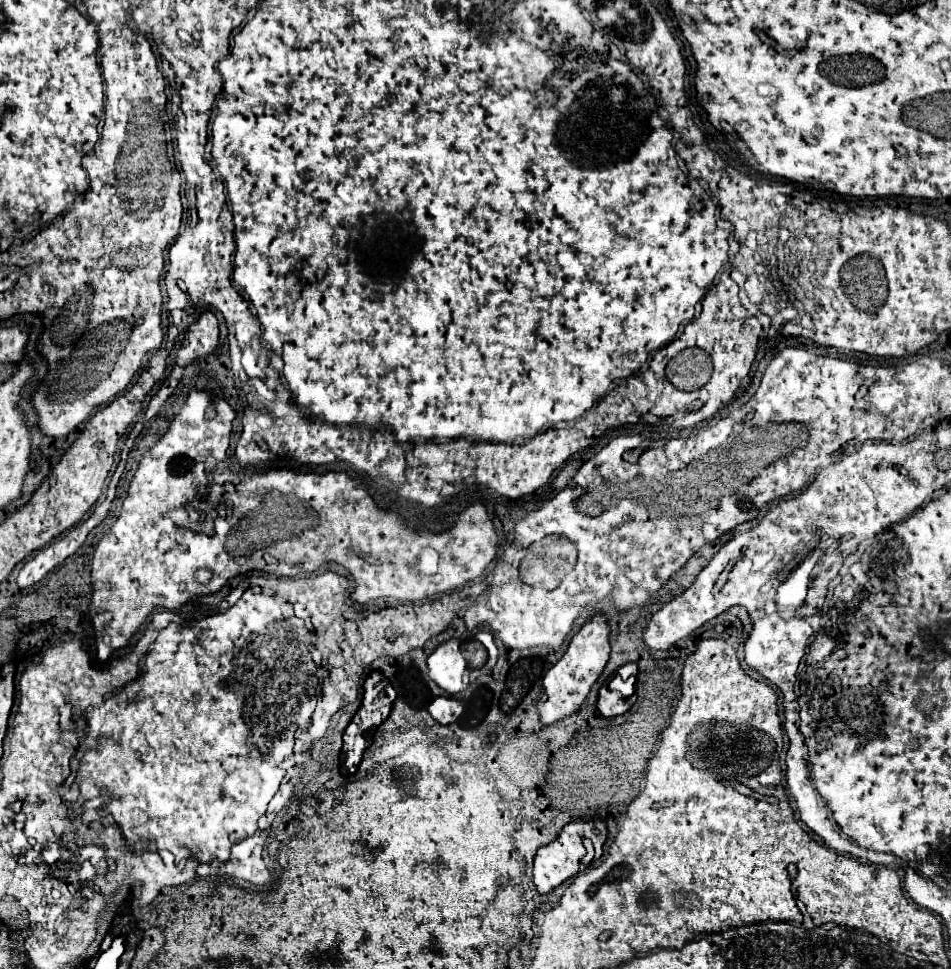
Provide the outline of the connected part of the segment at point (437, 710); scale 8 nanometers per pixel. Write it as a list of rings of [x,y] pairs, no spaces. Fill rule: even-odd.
[[[439,696],[429,704],[429,714],[443,726],[453,724],[461,716],[461,712],[463,712],[463,704],[459,700]]]

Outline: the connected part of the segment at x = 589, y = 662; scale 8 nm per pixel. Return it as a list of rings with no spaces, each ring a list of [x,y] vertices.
[[[603,616],[591,618],[571,640],[563,658],[545,674],[543,678],[543,694],[537,702],[541,724],[555,724],[563,718],[573,716],[581,704],[587,700],[591,686],[603,674],[603,668],[609,660],[609,626]]]

